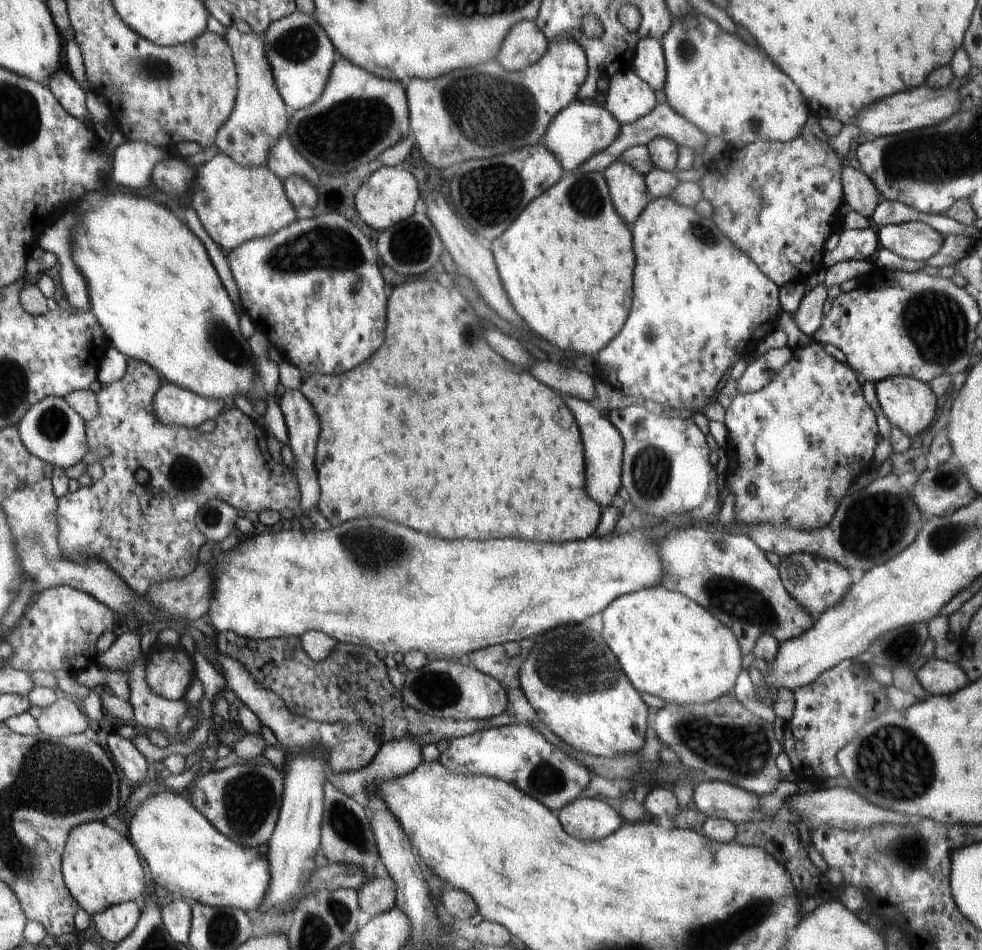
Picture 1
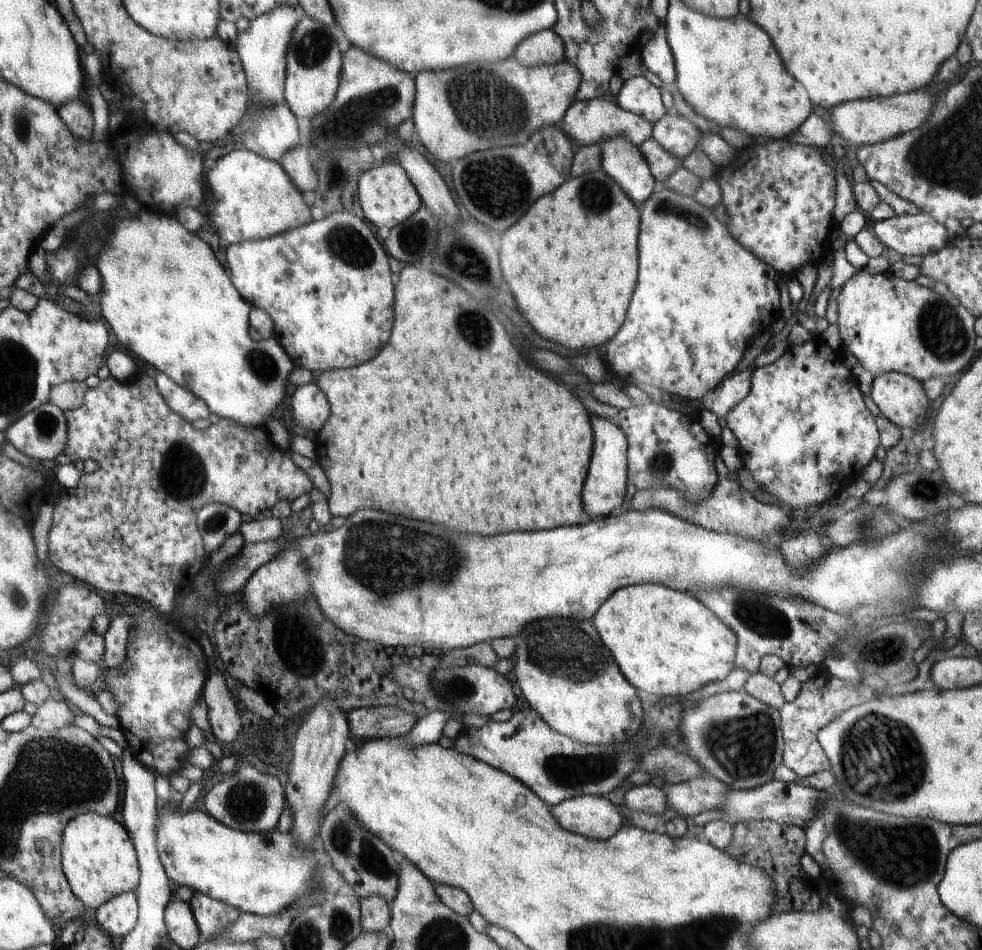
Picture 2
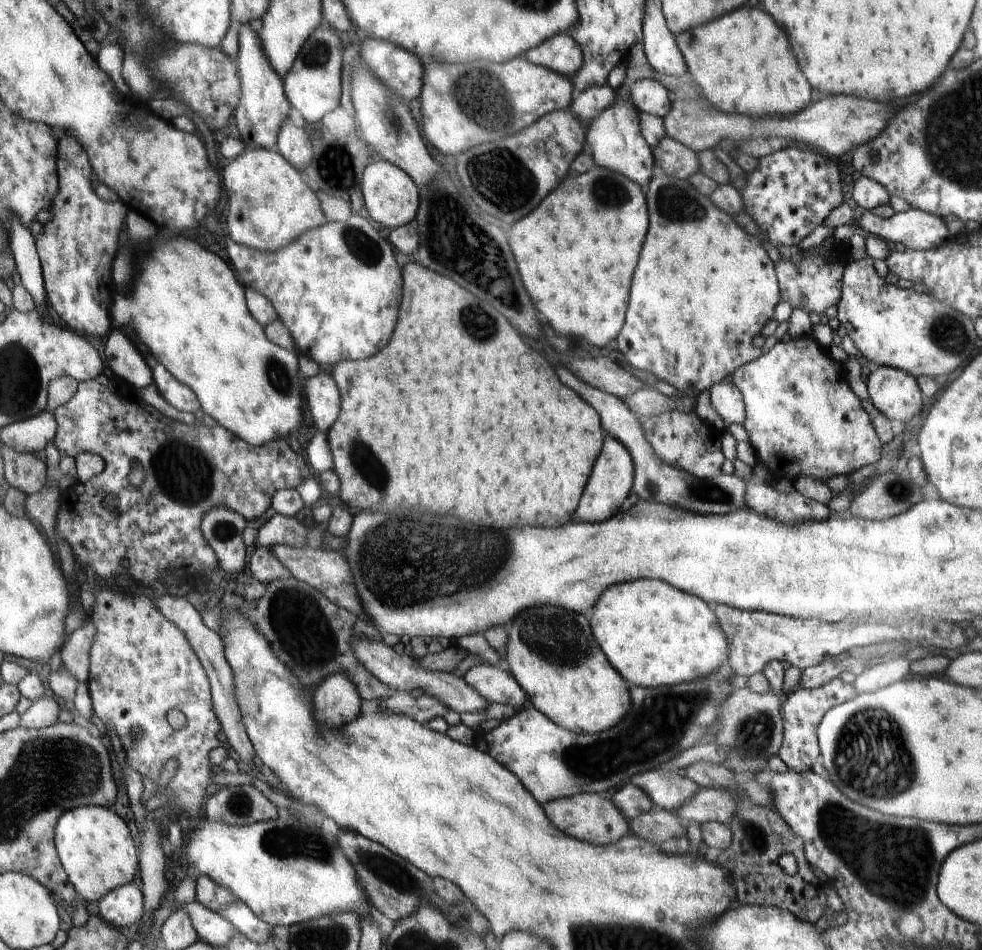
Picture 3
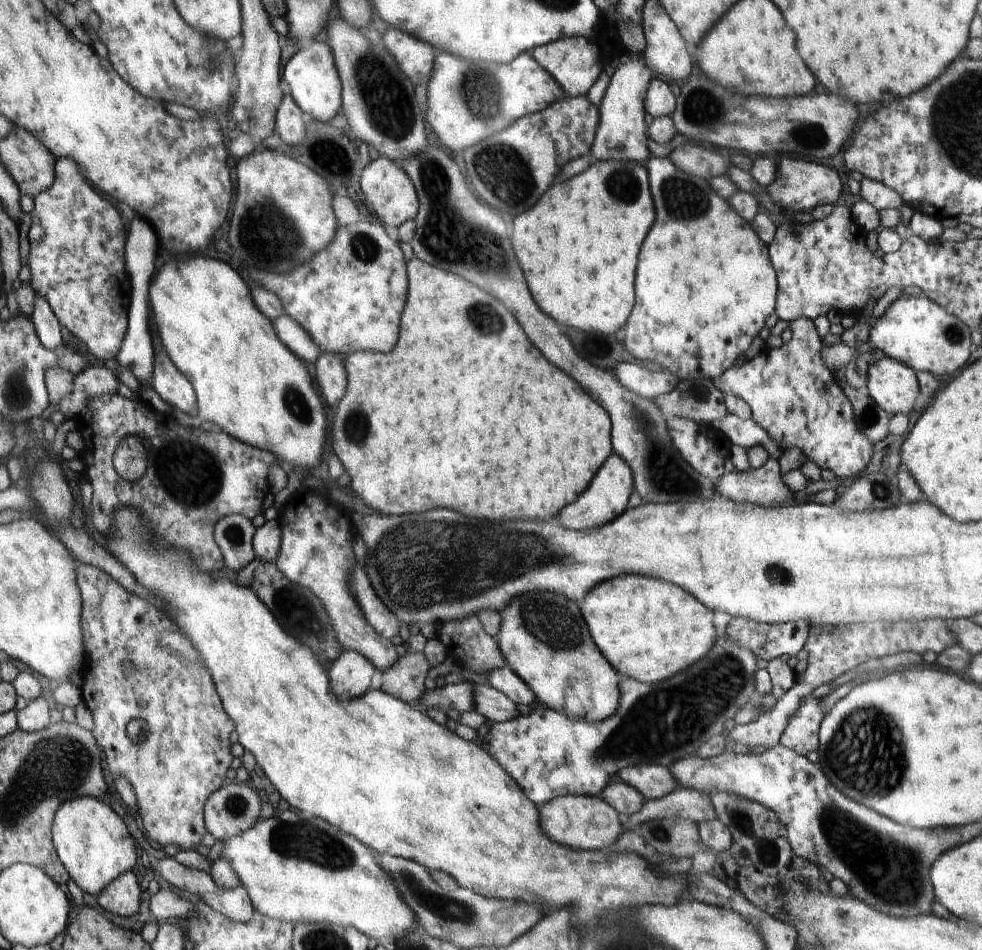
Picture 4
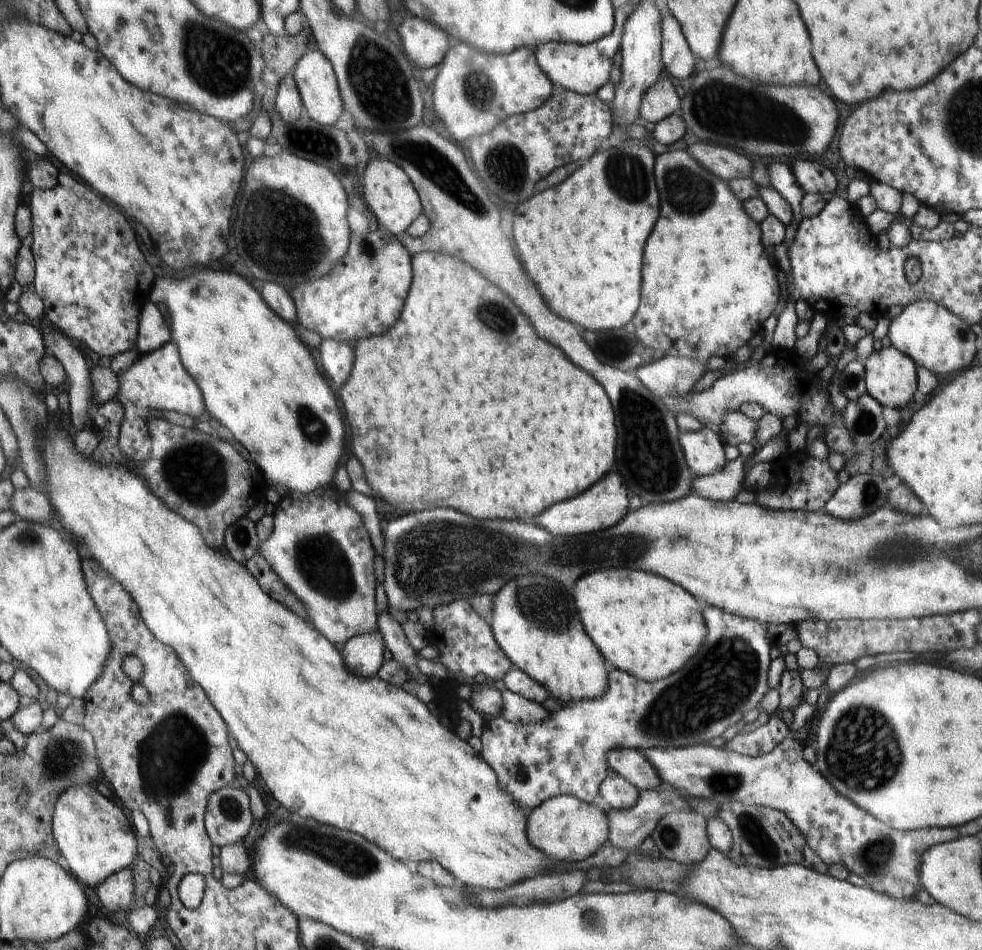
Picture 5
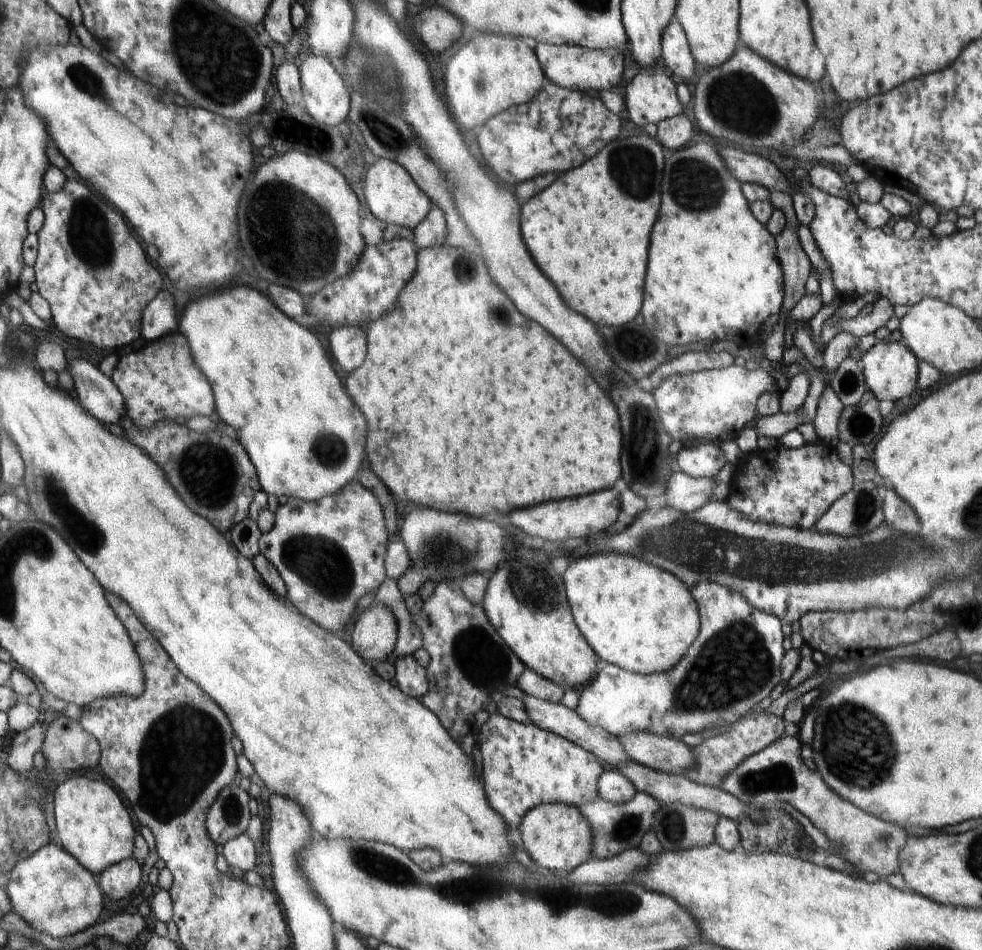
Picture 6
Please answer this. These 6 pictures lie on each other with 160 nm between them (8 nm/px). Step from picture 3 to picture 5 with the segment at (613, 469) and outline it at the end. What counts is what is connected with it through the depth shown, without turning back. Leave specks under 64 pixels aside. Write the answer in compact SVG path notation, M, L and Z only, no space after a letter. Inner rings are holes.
M608 474L608 478L604 478L600 486L592 486L588 494L580 494L580 498L572 498L568 502L550 506L538 518L538 524L556 536L580 536L612 529L622 521L624 516L627 516L629 494L626 494L626 490L629 488L624 478L620 478L618 474Z

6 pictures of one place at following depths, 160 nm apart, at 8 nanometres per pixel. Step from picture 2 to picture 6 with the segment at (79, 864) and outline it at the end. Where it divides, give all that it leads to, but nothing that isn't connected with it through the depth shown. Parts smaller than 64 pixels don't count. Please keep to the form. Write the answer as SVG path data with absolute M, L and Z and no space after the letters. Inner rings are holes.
M81 774L69 775L58 782L54 792L56 830L63 847L92 874L100 876L108 866L131 858L136 830L120 796L104 782L89 780Z

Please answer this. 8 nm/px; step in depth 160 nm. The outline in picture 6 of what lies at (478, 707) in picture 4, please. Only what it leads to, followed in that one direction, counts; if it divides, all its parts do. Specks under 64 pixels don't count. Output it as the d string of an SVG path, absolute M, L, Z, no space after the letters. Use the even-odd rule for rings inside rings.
M530 695L524 696L522 702L524 702L526 714L528 714L532 725L542 727L543 730L548 730L560 737L570 739L577 746L583 747L586 751L591 751L595 757L600 758L600 762L604 760L606 764L616 767L631 760L627 752L624 751L622 744L620 744L619 738L616 738L616 735L607 733L604 724L599 723L591 726L578 712L566 708L561 703L552 703Z

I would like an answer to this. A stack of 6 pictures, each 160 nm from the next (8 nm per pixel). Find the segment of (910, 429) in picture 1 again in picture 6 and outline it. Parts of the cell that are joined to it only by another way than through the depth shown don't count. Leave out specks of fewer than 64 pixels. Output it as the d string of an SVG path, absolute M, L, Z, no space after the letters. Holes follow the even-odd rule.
M888 339L876 342L864 356L861 356L860 366L867 390L871 391L879 402L888 400L895 403L904 397L909 397L917 388L918 361L902 341L895 342Z

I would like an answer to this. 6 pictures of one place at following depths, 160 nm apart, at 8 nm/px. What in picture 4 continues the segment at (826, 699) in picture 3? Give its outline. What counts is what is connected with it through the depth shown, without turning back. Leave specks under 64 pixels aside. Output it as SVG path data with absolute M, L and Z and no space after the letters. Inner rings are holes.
M813 693L805 696L805 699L802 699L796 712L794 712L791 718L788 719L786 728L781 734L779 743L790 750L796 751L800 756L806 757L808 752L812 752L812 750L817 751L819 747L819 728L825 714L826 708L822 703L822 698L817 699L814 697Z

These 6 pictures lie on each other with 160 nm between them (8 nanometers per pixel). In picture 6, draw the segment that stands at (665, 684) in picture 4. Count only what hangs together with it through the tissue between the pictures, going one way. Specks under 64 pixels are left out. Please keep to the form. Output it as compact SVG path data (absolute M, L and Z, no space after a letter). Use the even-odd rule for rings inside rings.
M710 580L692 586L692 595L699 603L702 629L699 639L687 651L679 665L668 672L639 674L604 664L598 677L581 692L580 702L575 709L588 724L604 724L607 733L612 735L643 731L680 739L685 734L701 734L710 728L733 724L760 700L770 696L770 692L781 683L780 670L786 650L783 644L783 623L778 615L759 610L748 602L744 594L728 590L728 586L720 586L718 582ZM494 713L481 726L483 740L480 745L482 751L483 768L480 780L492 810L507 820L508 830L519 828L523 818L536 806L546 803L566 804L579 808L593 802L599 797L598 783L604 768L591 751L577 746L570 739L560 737L542 727L515 722L504 715Z

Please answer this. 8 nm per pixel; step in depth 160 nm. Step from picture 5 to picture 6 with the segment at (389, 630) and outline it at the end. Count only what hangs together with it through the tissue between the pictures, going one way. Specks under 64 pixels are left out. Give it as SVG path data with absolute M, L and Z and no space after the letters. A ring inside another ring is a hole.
M402 656L395 663L395 676L398 688L403 694L420 699L428 692L428 680L425 669L413 656Z

